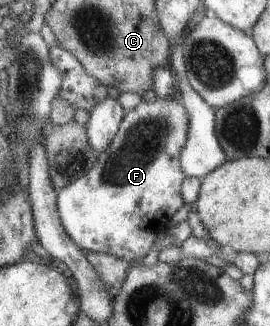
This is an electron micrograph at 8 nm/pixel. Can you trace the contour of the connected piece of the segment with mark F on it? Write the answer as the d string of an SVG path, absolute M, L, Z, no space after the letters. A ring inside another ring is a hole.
M157 96L152 101L142 100L134 108L127 111L125 119L121 122L119 131L114 137L114 140L100 153L97 165L87 173L79 178L77 181L71 183L70 186L62 189L58 197L58 206L60 207L60 214L67 230L67 233L75 240L75 243L80 245L81 249L87 252L103 252L114 255L115 257L127 260L128 262L135 261L135 259L143 259L149 255L149 251L156 245L156 239L161 232L165 232L171 225L173 215L186 205L182 194L182 185L187 179L186 171L182 166L182 151L186 146L188 134L190 133L190 115L188 109L180 97L161 97Z

